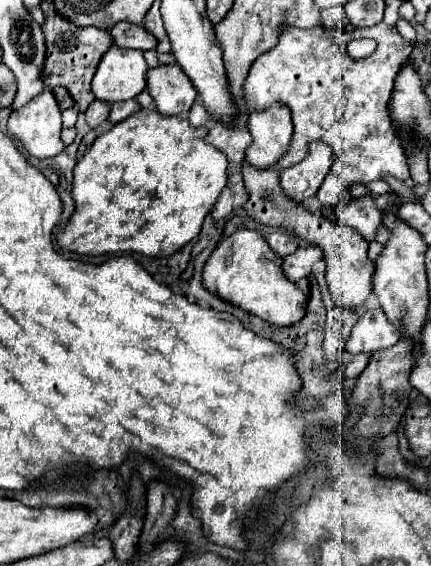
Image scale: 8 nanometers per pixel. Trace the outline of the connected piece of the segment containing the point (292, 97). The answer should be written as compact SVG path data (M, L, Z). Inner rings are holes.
M384 21L374 27L354 29L350 33L346 33L344 29L328 29L328 27L314 27L314 29L286 27L280 33L278 43L270 51L262 53L252 63L248 77L242 85L248 113L268 109L268 105L274 105L274 103L282 103L292 113L294 139L290 143L288 153L280 159L280 169L300 163L308 155L308 145L314 141L322 141L332 147L332 169L326 175L322 189L318 191L318 201L322 203L322 207L336 209L338 205L350 203L352 185L366 187L368 183L382 179L384 175L394 175L396 179L402 179L402 181L406 181L410 177L400 137L392 129L392 119L388 115L388 99L392 93L396 71L410 57L410 51L412 51L412 47ZM364 37L370 37L378 43L376 51L366 59L352 59L346 49L348 43L352 39L364 39Z

